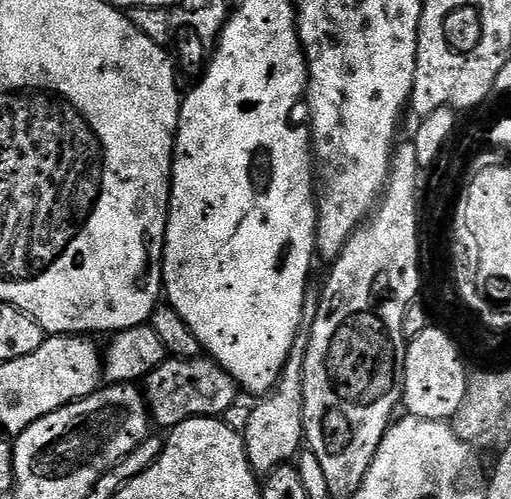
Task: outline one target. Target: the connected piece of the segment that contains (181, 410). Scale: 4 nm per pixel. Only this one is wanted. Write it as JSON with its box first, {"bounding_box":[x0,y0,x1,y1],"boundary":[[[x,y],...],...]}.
{"bounding_box":[145,358,237,430],"boundary":[[[168,358],[145,378],[148,413],[156,425],[170,430],[189,418],[222,418],[229,406],[237,403],[237,385],[217,361],[210,358]]]}

